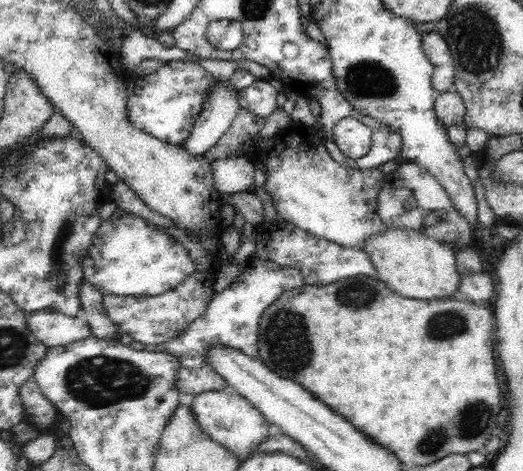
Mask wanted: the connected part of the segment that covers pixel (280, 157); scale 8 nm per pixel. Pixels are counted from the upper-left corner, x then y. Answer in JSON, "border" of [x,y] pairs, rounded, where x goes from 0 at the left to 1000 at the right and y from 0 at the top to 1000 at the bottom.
{"border":[[[600,257],[600,265],[558,261],[558,270],[551,278],[524,287],[501,304],[489,304],[486,295],[470,297],[457,316],[457,331],[482,329],[486,350],[509,359],[505,401],[522,427],[532,452],[532,467],[551,467],[568,484],[585,488],[604,503],[692,531],[694,516],[704,501],[732,488],[730,467],[719,448],[719,439],[723,439],[719,418],[738,389],[738,367],[727,357],[667,357],[646,346],[623,318],[620,276],[608,265],[608,259]]]}

